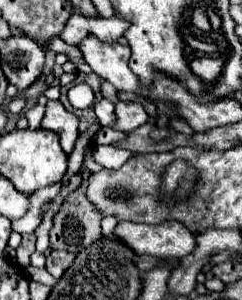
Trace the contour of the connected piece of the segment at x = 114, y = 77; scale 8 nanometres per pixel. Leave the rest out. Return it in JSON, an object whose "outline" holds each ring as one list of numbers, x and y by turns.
{"outline":[[88,35,78,43,78,49,82,51,82,57,92,67,92,71,110,81,118,91,136,91,144,95,138,77,128,67,128,47,120,43,104,43,94,35]]}

